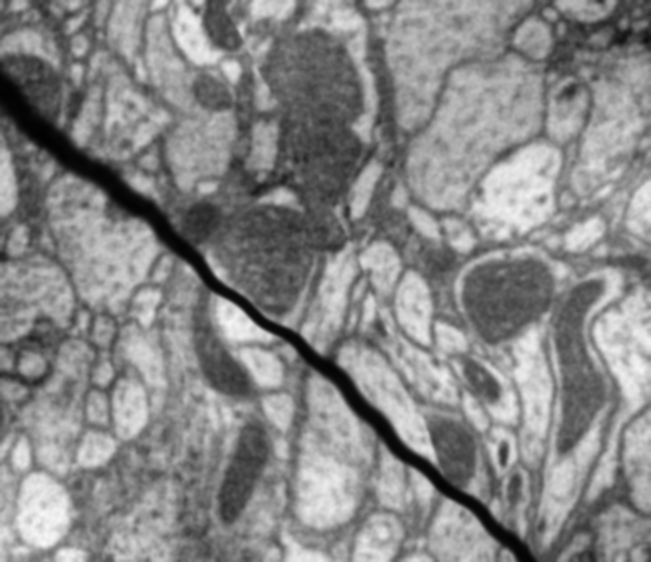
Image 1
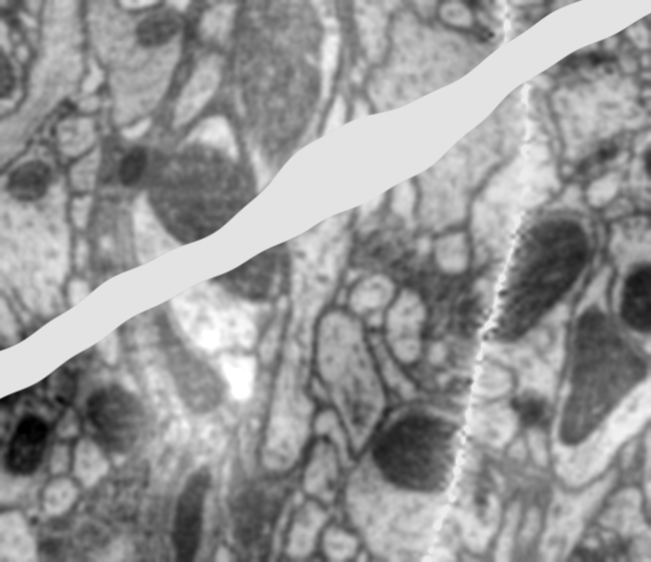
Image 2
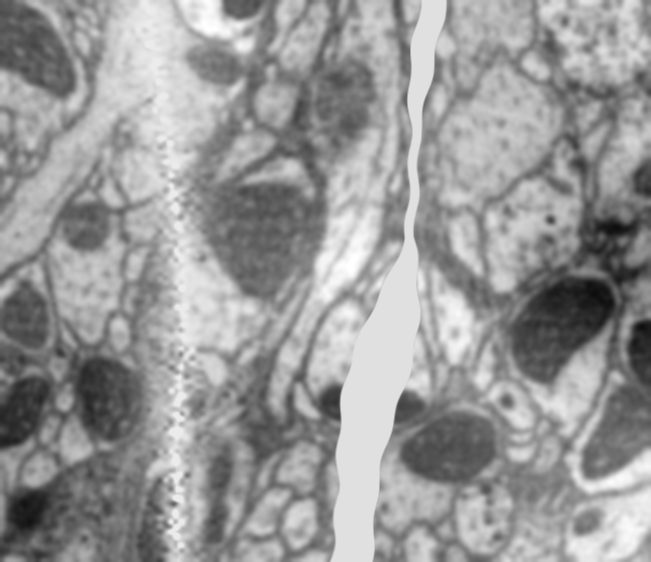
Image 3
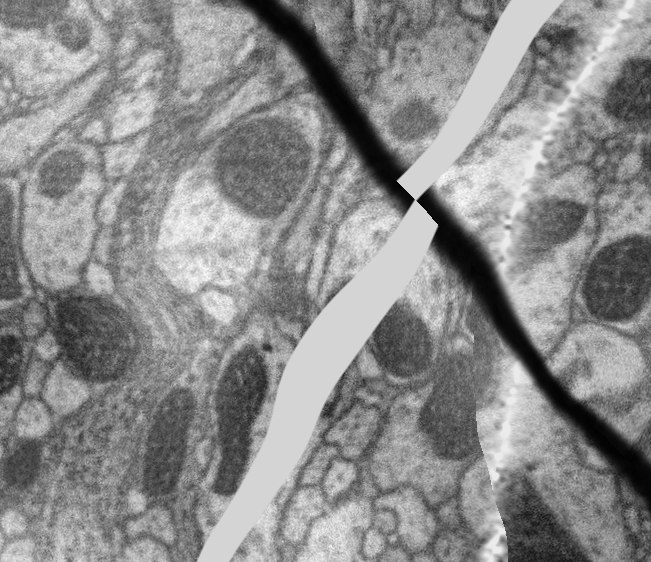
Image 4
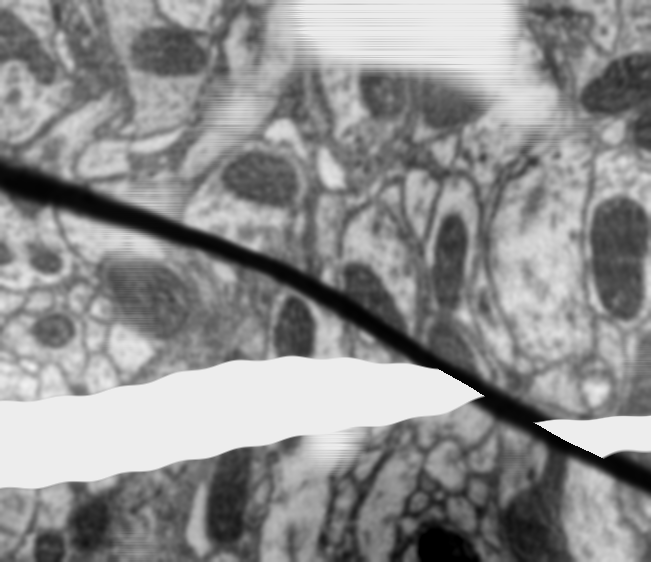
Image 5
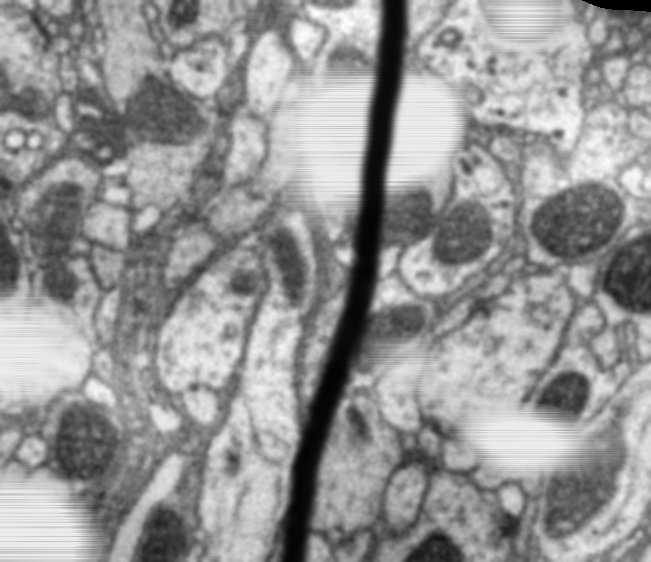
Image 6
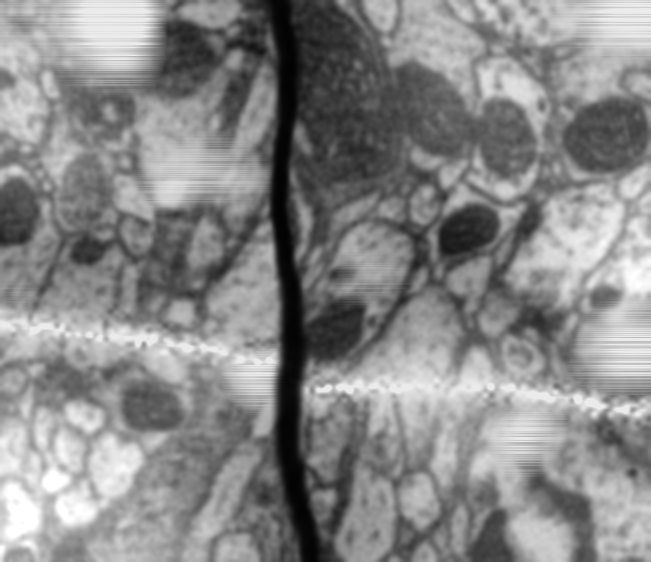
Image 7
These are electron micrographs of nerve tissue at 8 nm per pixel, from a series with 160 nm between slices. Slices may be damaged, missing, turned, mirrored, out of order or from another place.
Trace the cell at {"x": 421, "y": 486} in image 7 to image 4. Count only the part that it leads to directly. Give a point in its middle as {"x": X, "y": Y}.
{"x": 417, "y": 527}

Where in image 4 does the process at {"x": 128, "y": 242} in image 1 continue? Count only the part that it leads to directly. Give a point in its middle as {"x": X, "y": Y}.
{"x": 62, "y": 193}

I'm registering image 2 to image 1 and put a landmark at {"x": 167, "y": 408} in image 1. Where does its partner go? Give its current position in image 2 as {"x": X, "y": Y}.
{"x": 136, "y": 440}

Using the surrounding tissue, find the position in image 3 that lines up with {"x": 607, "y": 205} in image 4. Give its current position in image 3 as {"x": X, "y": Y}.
{"x": 630, "y": 280}

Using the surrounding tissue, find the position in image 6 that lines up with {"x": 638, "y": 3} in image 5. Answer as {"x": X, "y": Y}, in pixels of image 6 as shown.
{"x": 604, "y": 134}

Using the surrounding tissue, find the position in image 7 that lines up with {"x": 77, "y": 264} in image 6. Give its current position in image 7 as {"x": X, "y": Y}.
{"x": 108, "y": 226}

